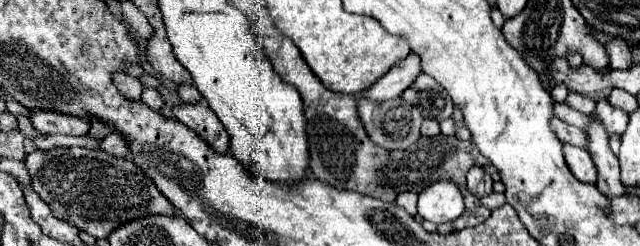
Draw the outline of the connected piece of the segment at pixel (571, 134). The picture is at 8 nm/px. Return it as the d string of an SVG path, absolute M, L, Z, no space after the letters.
M551 119L551 127L557 133L557 137L561 139L561 143L571 143L575 147L587 149L587 135L585 135L585 131L579 131L579 127L571 127L571 125L563 123L561 119Z

